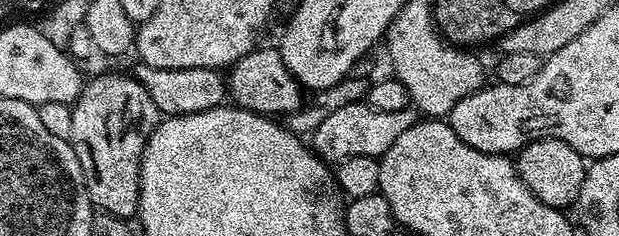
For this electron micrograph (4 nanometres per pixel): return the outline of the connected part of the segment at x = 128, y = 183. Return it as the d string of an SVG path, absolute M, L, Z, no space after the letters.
M105 72L86 83L72 105L69 140L83 170L83 182L94 209L112 216L133 218L137 214L141 185L141 155L150 134L163 119L151 102L151 94L136 75Z

